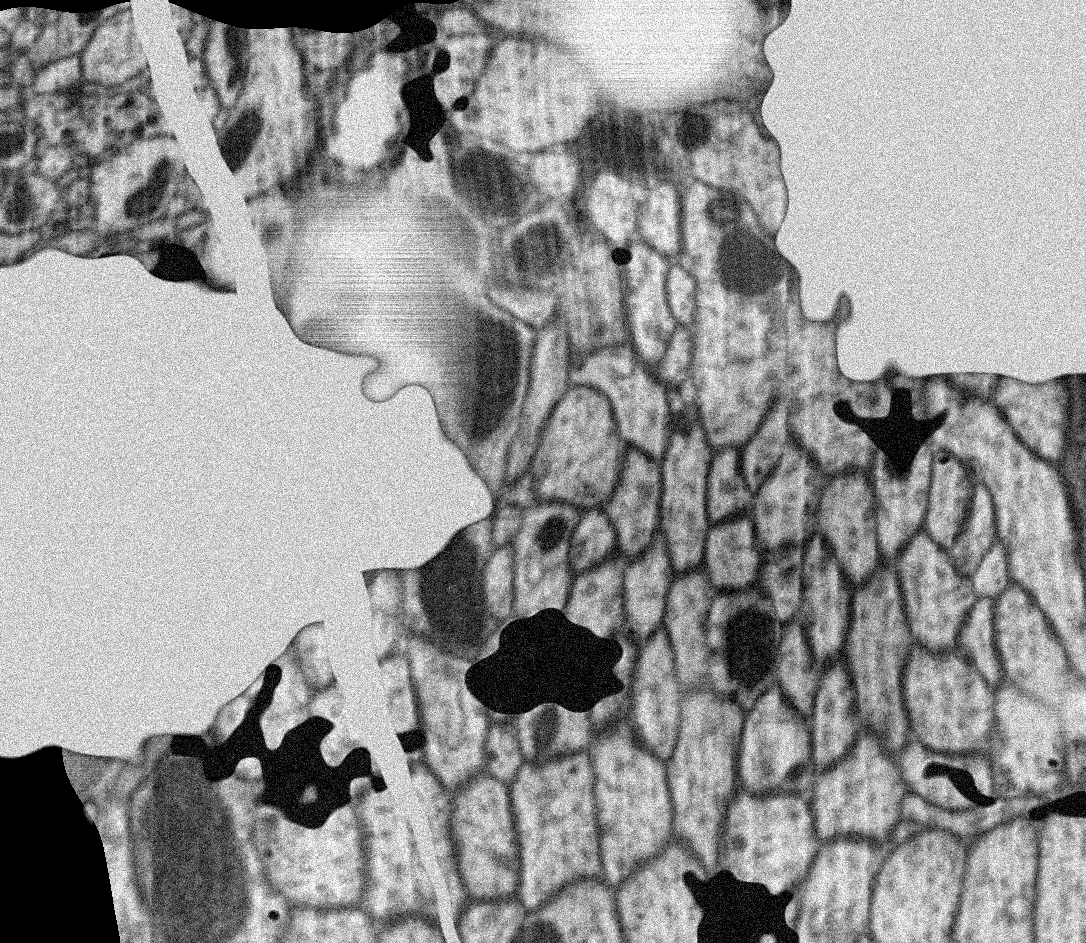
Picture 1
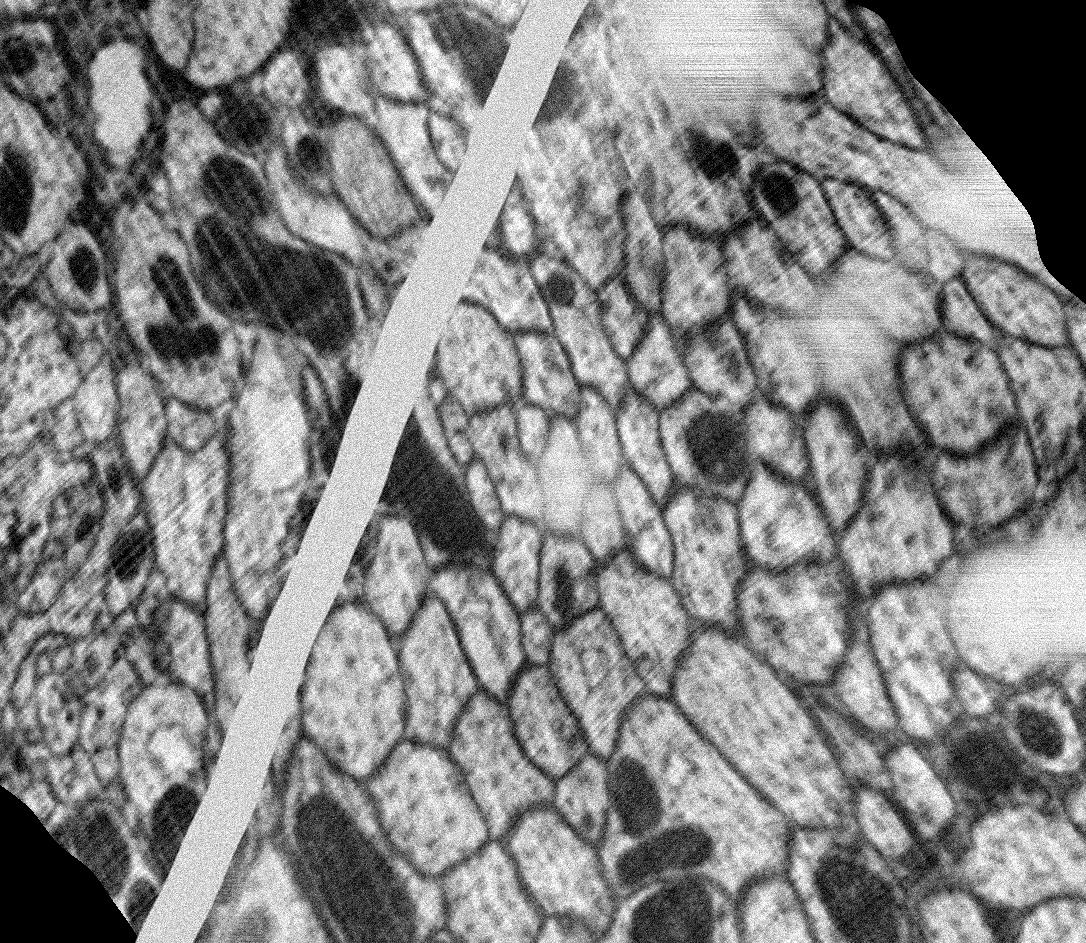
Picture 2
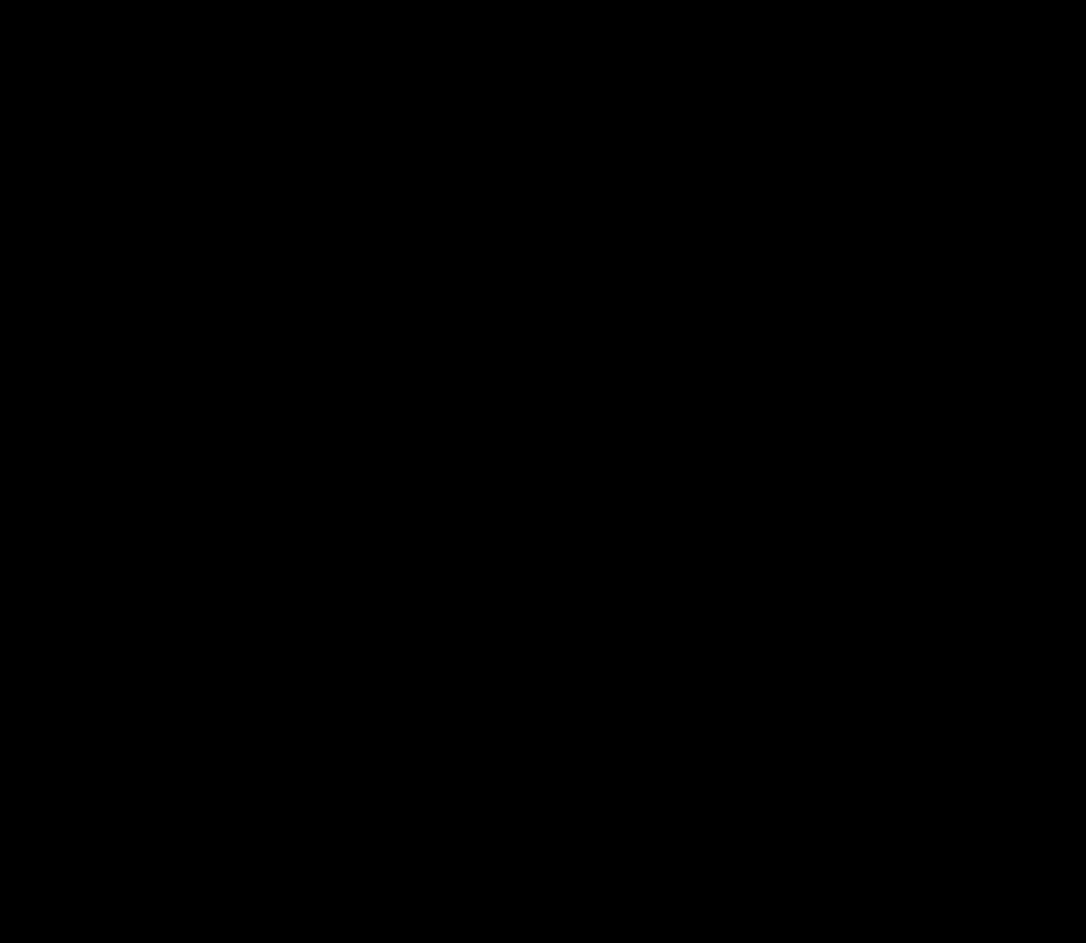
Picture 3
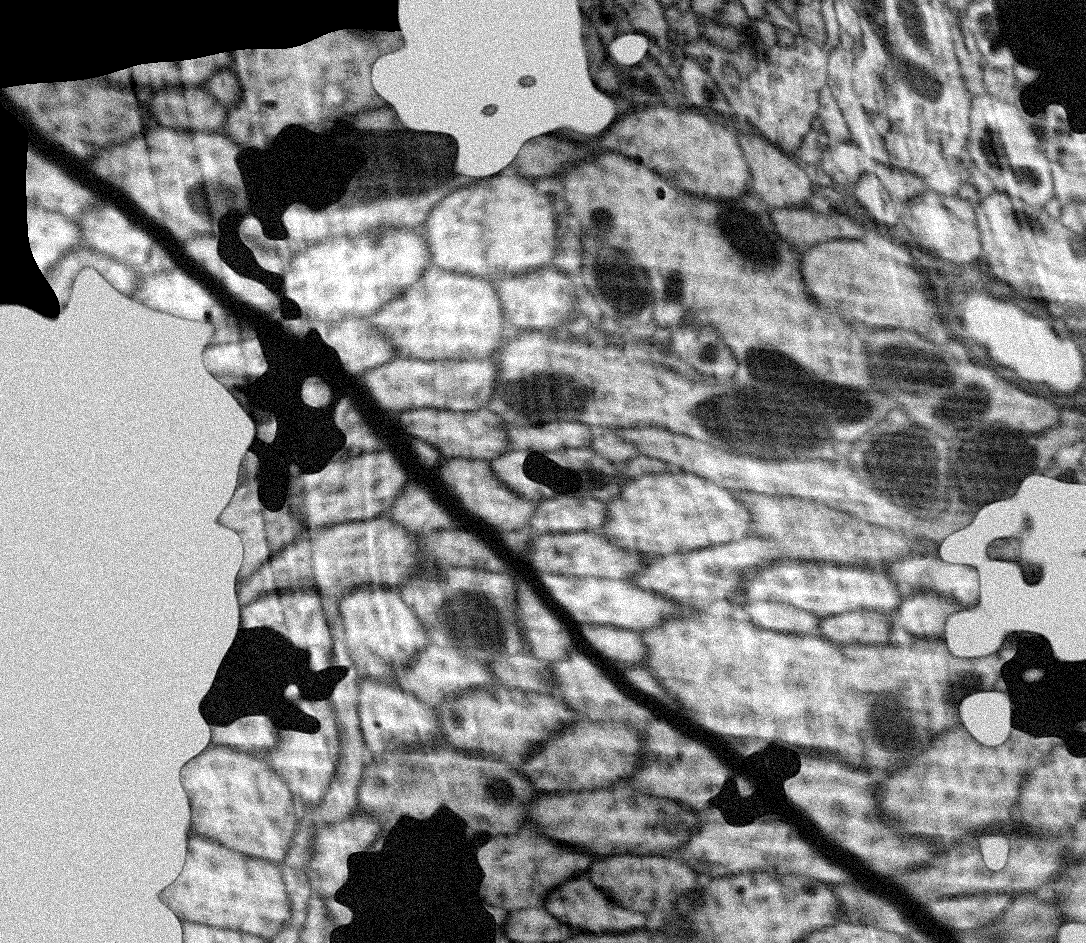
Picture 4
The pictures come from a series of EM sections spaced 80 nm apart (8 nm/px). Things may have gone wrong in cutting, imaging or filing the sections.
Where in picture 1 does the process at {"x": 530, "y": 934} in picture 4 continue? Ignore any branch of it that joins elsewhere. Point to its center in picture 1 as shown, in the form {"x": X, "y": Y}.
{"x": 991, "y": 578}

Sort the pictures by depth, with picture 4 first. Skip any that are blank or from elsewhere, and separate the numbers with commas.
4, 1, 2

